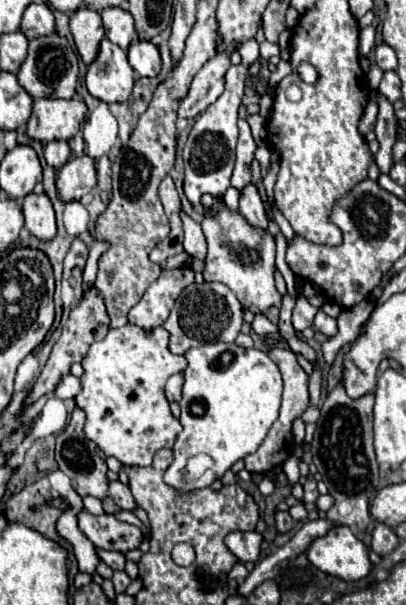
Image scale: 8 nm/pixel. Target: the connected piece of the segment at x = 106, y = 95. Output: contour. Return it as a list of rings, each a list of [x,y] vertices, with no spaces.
[[[103,39],[95,61],[87,67],[87,89],[105,103],[121,103],[131,95],[135,71],[121,47]]]

